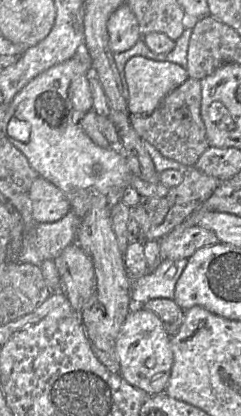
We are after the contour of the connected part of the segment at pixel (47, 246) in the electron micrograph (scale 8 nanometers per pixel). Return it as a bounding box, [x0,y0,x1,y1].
[17,211,81,265]

